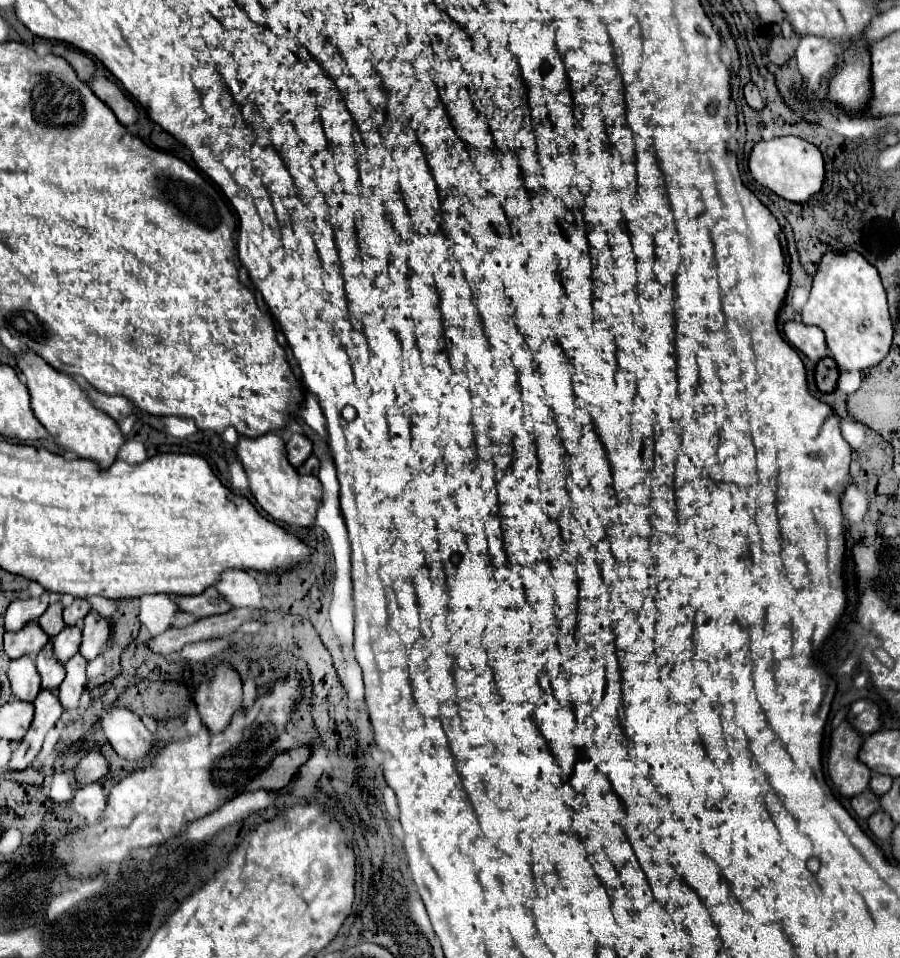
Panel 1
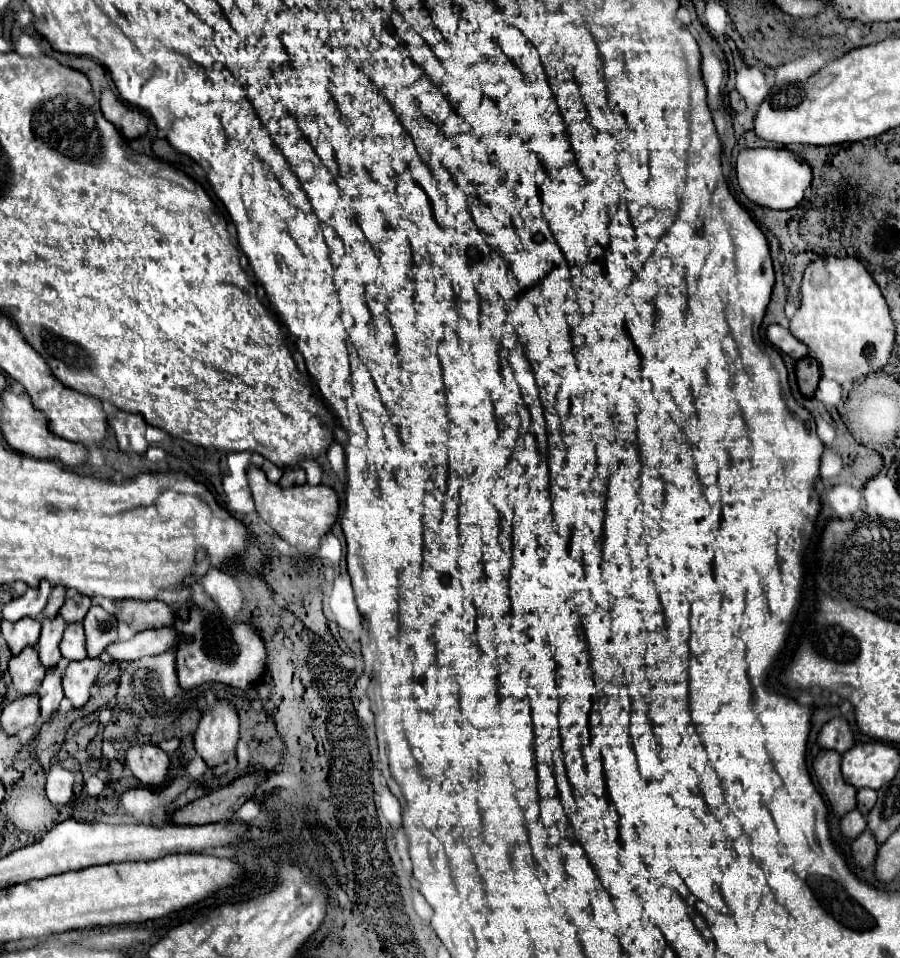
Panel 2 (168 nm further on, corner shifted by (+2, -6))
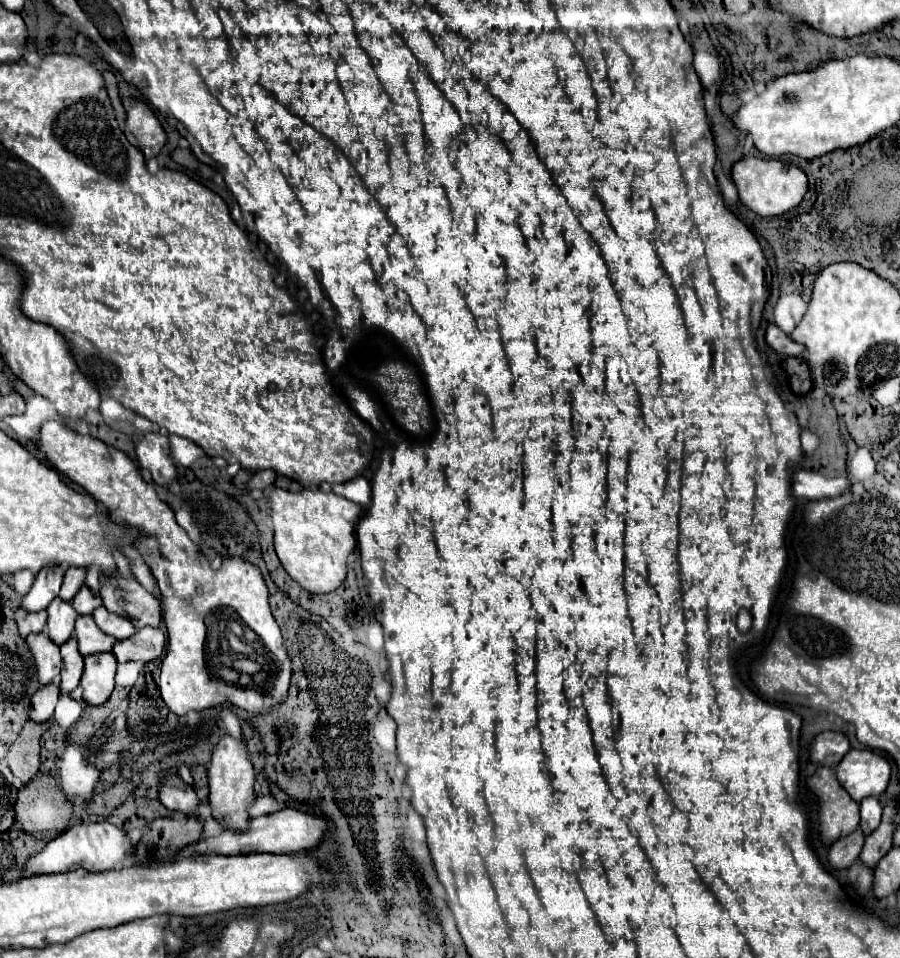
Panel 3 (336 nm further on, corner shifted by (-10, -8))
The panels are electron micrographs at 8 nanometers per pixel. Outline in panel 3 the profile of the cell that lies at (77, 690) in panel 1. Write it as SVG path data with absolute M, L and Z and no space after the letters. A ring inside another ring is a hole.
M111 652L85 656L85 670L81 676L83 700L87 704L103 704L115 686L117 660Z

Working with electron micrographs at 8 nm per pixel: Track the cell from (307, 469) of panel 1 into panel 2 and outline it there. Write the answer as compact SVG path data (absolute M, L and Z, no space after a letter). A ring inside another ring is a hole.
M289 468L287 474L279 480L281 486L295 486L295 484L307 484L305 470L303 468Z

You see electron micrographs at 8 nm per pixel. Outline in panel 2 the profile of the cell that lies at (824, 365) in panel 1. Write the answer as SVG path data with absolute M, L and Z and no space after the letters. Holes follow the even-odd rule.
M803 358L797 362L795 366L795 374L797 374L797 384L799 384L799 390L807 396L807 398L813 398L815 396L815 390L817 390L817 384L821 380L821 368L819 368L819 362L815 358Z

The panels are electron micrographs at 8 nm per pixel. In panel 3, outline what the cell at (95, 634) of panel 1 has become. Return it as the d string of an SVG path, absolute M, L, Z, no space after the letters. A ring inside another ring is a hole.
M99 606L99 610L95 610L93 618L95 618L97 626L105 634L109 634L109 636L113 636L117 640L123 640L123 638L129 638L129 636L135 634L135 626L127 618L117 616L117 614L111 614L105 606Z

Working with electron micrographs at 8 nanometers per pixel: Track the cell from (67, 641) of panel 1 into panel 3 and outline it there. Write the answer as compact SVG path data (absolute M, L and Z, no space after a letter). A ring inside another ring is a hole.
M79 616L75 620L75 638L79 642L79 652L83 656L97 654L97 652L111 652L113 644L117 642L109 634L103 634L91 616Z

